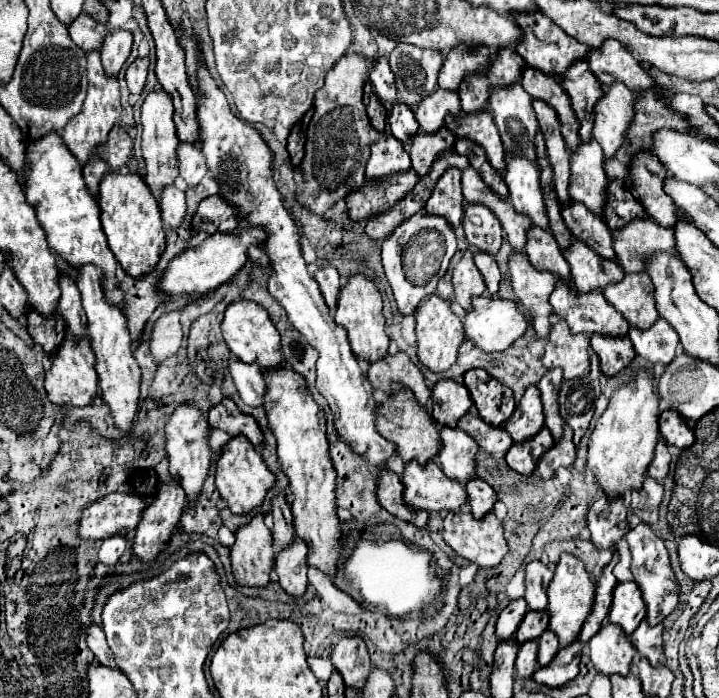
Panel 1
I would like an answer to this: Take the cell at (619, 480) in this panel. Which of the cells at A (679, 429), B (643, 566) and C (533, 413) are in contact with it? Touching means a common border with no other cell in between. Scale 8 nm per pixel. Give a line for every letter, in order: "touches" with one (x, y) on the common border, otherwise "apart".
A: touches (658, 425)
B: apart
C: apart

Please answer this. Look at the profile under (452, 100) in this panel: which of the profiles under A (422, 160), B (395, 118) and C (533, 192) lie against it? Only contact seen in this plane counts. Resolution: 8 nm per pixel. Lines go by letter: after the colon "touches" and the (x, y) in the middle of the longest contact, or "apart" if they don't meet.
A: touches (431, 133)
B: touches (416, 121)
C: apart

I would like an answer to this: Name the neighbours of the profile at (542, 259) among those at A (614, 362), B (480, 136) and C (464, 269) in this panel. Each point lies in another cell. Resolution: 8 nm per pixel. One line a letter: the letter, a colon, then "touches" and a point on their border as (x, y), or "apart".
A: apart
B: apart
C: apart

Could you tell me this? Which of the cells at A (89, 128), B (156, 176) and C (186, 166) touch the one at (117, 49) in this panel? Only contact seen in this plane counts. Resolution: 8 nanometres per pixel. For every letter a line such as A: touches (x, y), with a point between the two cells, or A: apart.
A: touches (103, 67)
B: apart
C: apart

